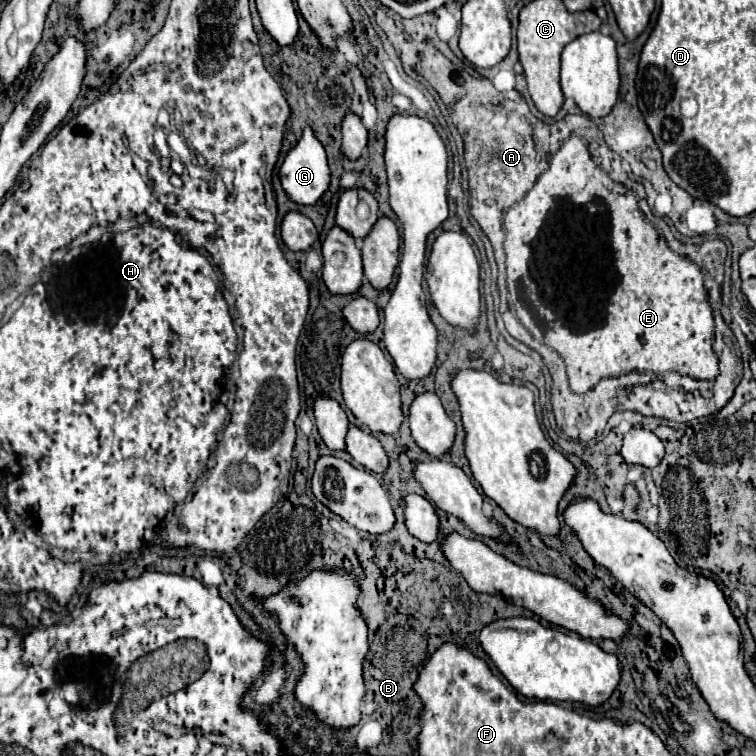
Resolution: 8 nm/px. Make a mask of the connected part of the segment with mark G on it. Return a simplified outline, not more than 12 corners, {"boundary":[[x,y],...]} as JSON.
{"boundary":[[304,128],[278,176],[296,204],[330,186],[326,150]]}

